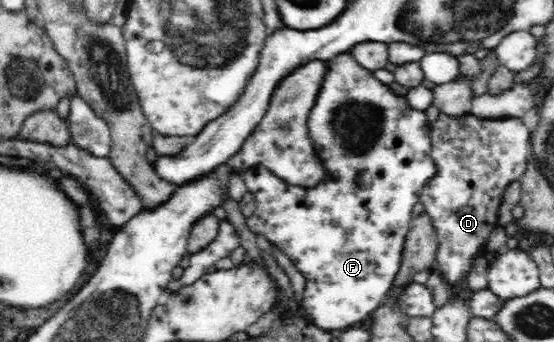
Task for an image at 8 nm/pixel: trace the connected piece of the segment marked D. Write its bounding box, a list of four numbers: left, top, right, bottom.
[420,114,531,294]

